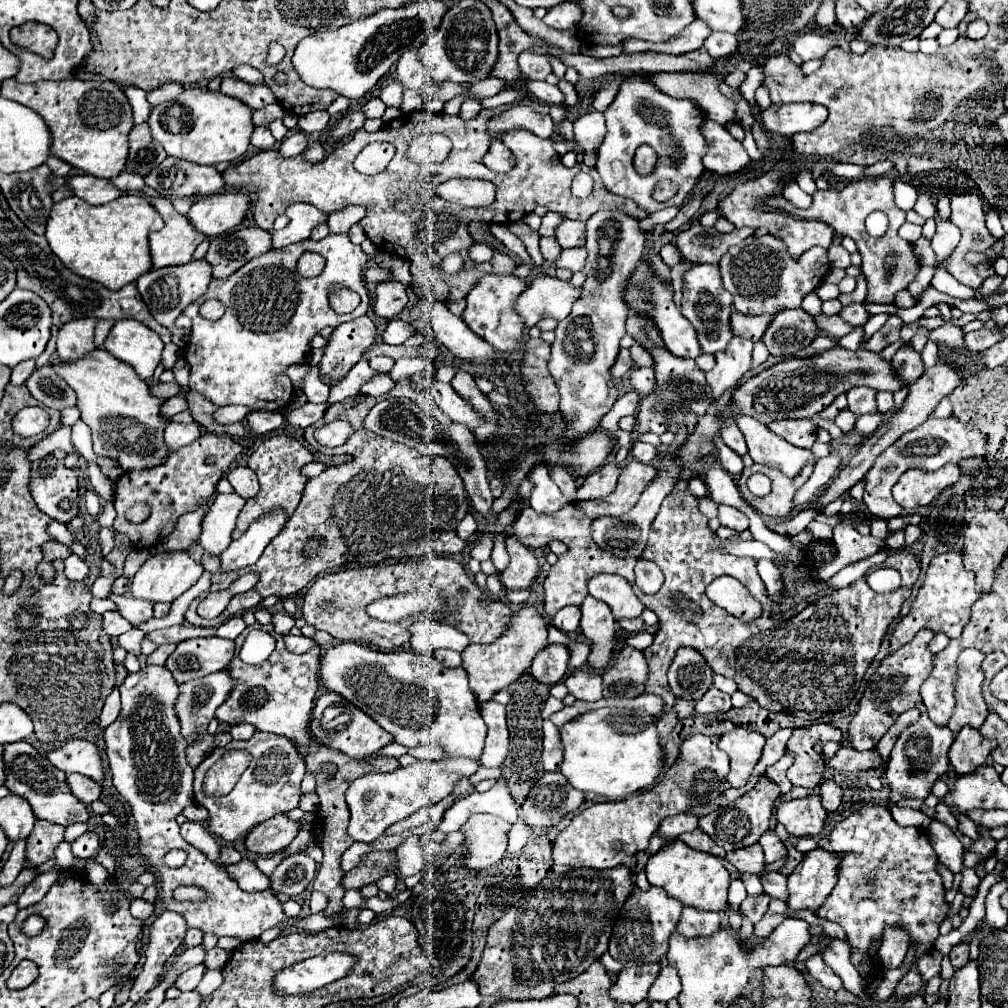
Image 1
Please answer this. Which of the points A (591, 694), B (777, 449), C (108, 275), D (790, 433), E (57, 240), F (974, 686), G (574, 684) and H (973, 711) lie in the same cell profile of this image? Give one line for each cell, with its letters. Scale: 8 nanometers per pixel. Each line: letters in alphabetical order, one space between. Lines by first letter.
A G
B
C E
D
F H

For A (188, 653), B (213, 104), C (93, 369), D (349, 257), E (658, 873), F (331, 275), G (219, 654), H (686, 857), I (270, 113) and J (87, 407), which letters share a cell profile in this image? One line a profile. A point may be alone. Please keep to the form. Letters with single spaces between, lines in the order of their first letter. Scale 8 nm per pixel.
A G
B
C J
D F
E H
I

